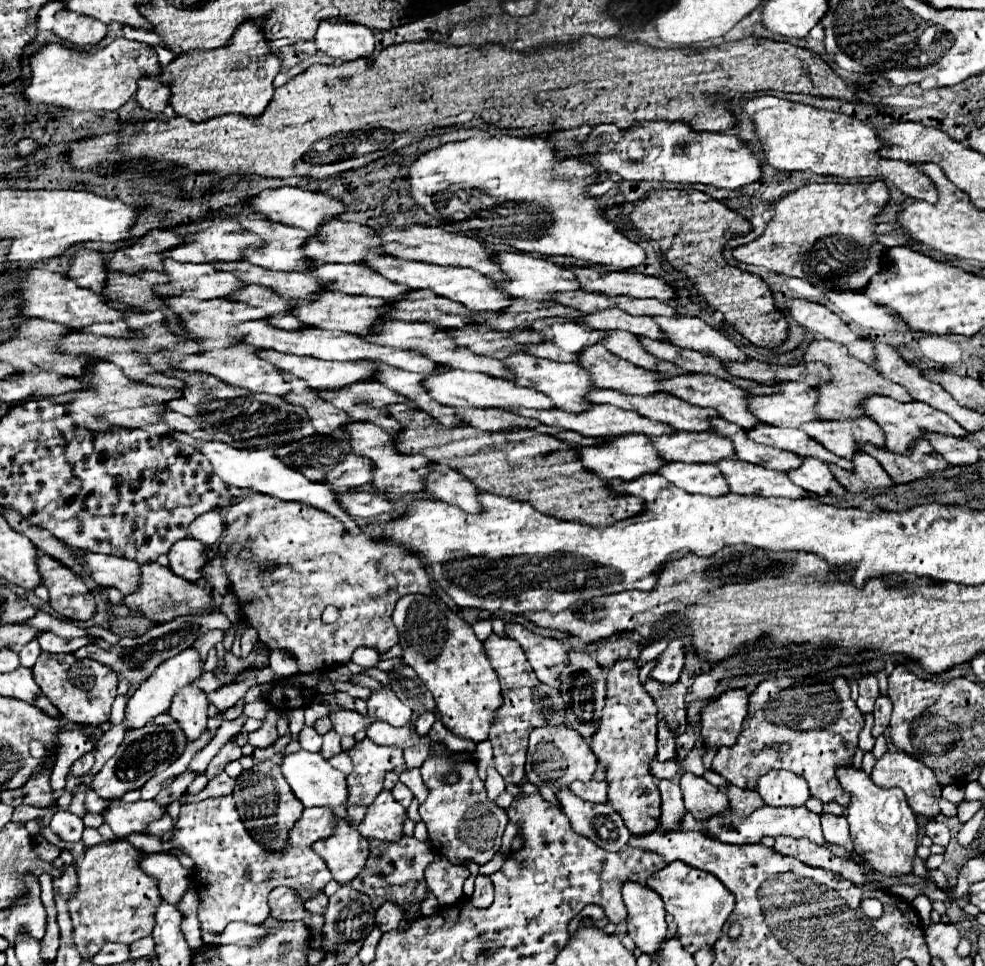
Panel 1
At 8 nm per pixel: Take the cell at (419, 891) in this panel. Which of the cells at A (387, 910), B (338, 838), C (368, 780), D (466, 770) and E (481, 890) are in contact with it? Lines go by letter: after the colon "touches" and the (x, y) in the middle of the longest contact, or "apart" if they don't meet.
A: touches (390, 901)
B: touches (364, 862)
C: apart
D: touches (432, 845)
E: apart

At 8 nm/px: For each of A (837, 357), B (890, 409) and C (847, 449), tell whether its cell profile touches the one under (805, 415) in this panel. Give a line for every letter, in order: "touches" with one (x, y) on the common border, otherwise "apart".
A: touches (815, 401)
B: apart
C: touches (808, 421)

